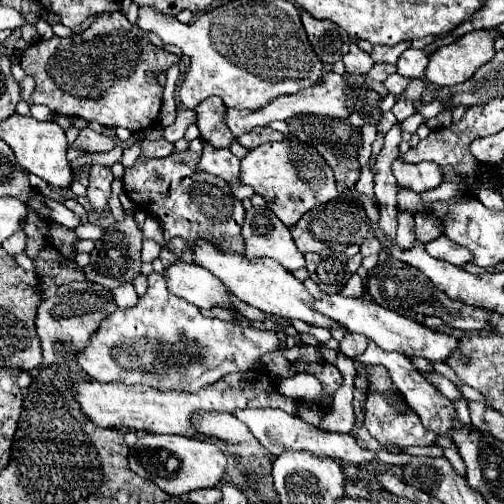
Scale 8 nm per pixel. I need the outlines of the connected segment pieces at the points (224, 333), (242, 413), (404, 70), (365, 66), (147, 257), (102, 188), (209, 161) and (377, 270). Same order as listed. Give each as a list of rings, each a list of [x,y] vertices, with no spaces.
[[[161,273],[149,275],[149,285],[145,295],[139,297],[137,305],[131,309],[115,309],[105,321],[99,323],[95,335],[89,339],[87,347],[77,353],[77,361],[81,369],[93,379],[101,383],[109,381],[123,381],[123,383],[139,383],[149,385],[159,391],[187,391],[197,393],[201,387],[213,385],[227,373],[245,373],[251,371],[255,361],[265,355],[267,351],[275,351],[281,347],[279,337],[273,331],[259,331],[253,327],[241,327],[237,323],[221,321],[215,317],[203,317],[195,305],[167,293],[165,281]]]
[[[235,409],[233,415],[243,421],[249,431],[255,435],[255,439],[273,455],[279,455],[283,451],[291,451],[291,449],[305,449],[311,451],[315,455],[323,455],[323,457],[331,457],[339,463],[353,463],[353,465],[363,465],[375,459],[375,453],[369,449],[363,449],[351,435],[341,435],[341,433],[327,433],[321,431],[309,423],[305,423],[301,417],[289,415],[285,411],[279,409]]]
[[[407,49],[397,61],[397,73],[411,79],[423,79],[429,57],[421,49]]]
[[[351,41],[349,53],[343,55],[343,65],[347,69],[347,73],[351,75],[367,75],[369,69],[373,67],[371,57],[367,57],[367,53],[363,49],[357,47],[357,41]]]
[[[144,239],[141,251],[141,260],[144,263],[152,263],[159,257],[162,248],[153,240]]]
[[[99,165],[91,167],[87,199],[93,205],[93,209],[99,213],[105,213],[107,199],[111,195],[111,181],[113,181],[113,173],[109,167],[99,167]]]
[[[203,141],[199,171],[223,177],[225,181],[233,181],[239,177],[239,159],[231,153],[231,149],[217,149]]]
[[[393,257],[379,261],[373,269],[367,271],[367,279],[365,279],[365,293],[377,303],[383,305],[387,309],[395,309],[395,313],[401,313],[405,317],[413,317],[413,315],[433,315],[443,319],[445,325],[453,327],[453,329],[461,329],[461,331],[491,331],[489,323],[487,323],[487,315],[491,311],[487,309],[475,309],[471,305],[459,305],[459,301],[451,301],[445,293],[439,293],[439,289],[435,289],[435,285],[431,285],[431,281],[427,281],[427,277],[423,277],[423,273],[419,273],[419,269],[413,269],[407,263],[401,263]]]

